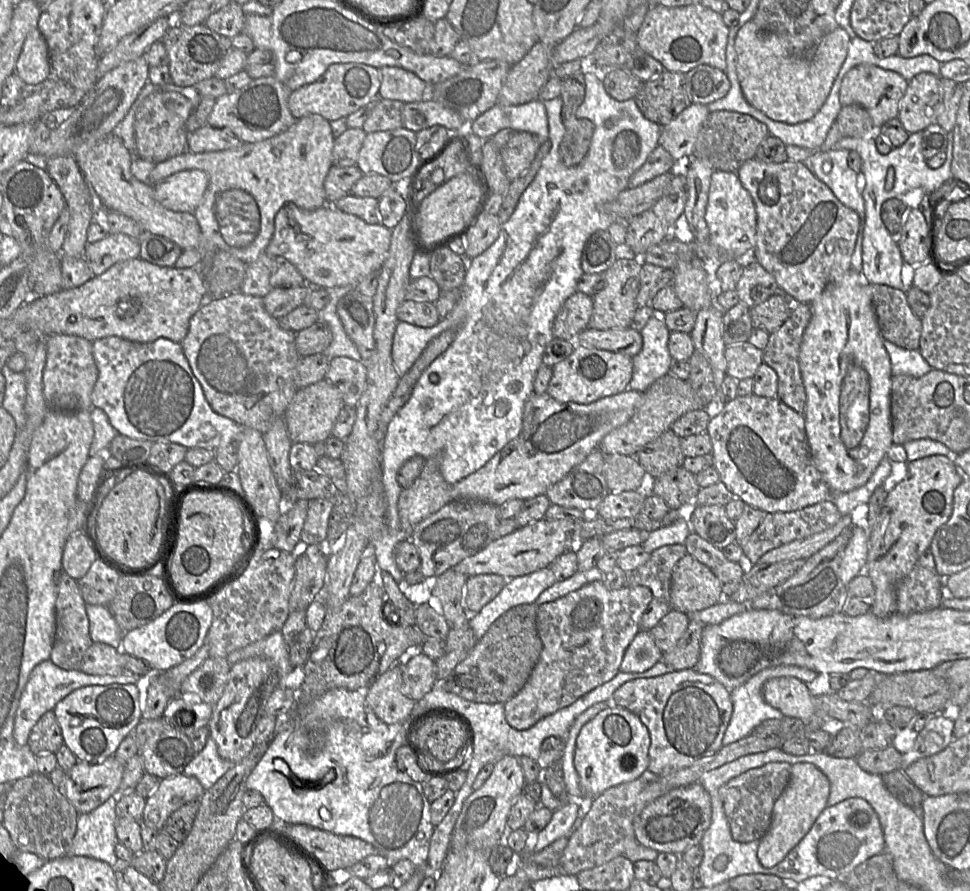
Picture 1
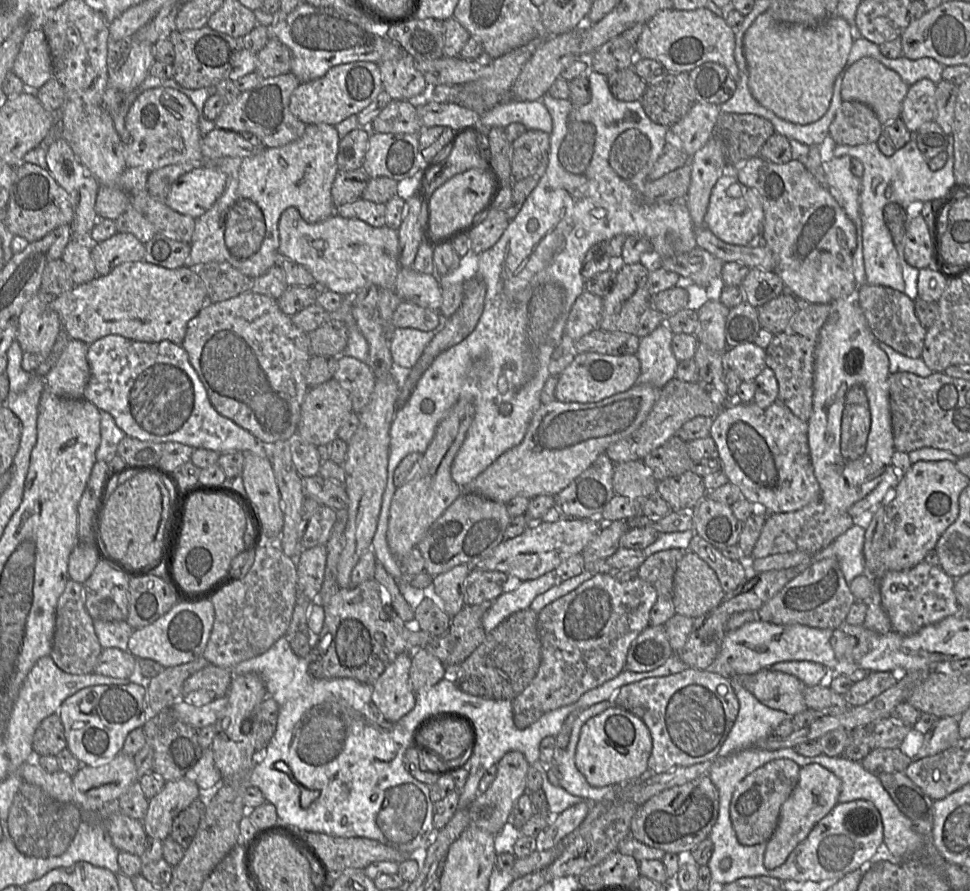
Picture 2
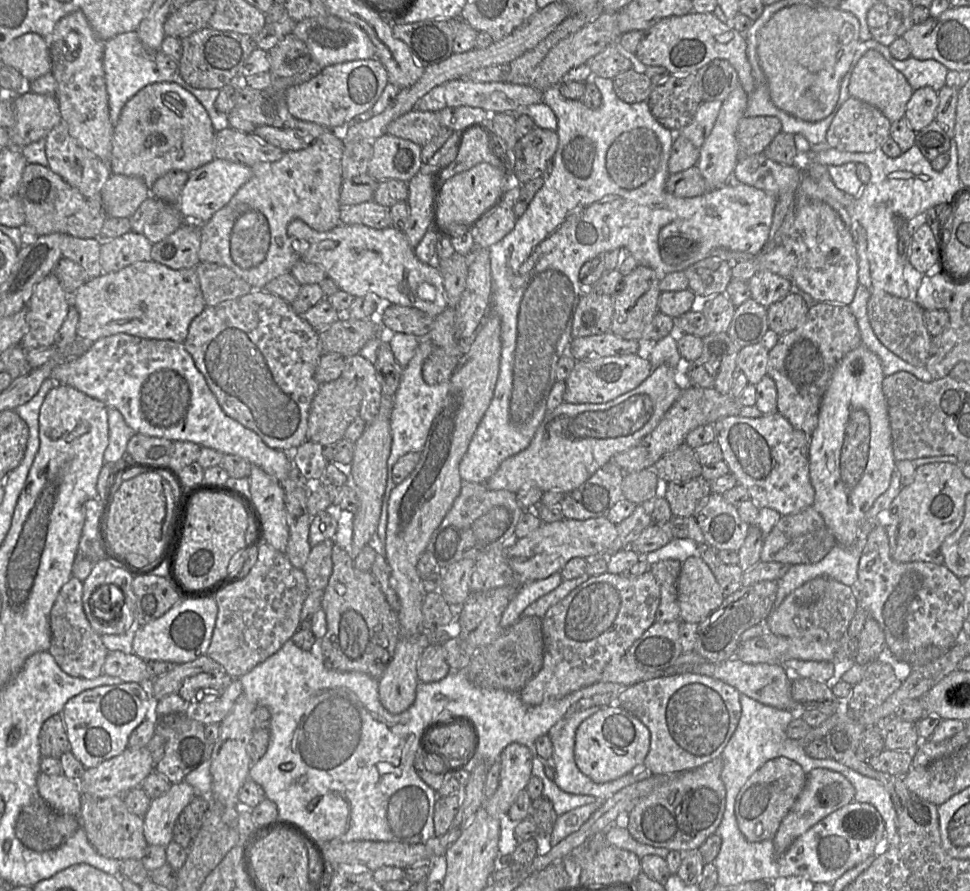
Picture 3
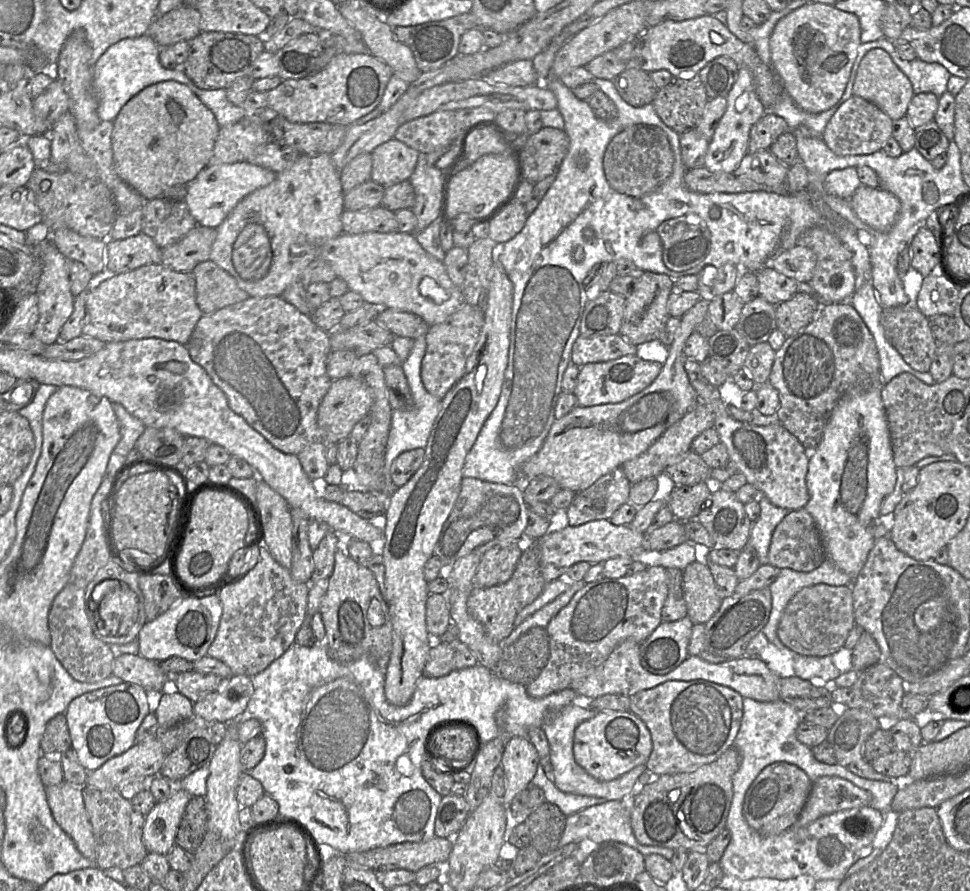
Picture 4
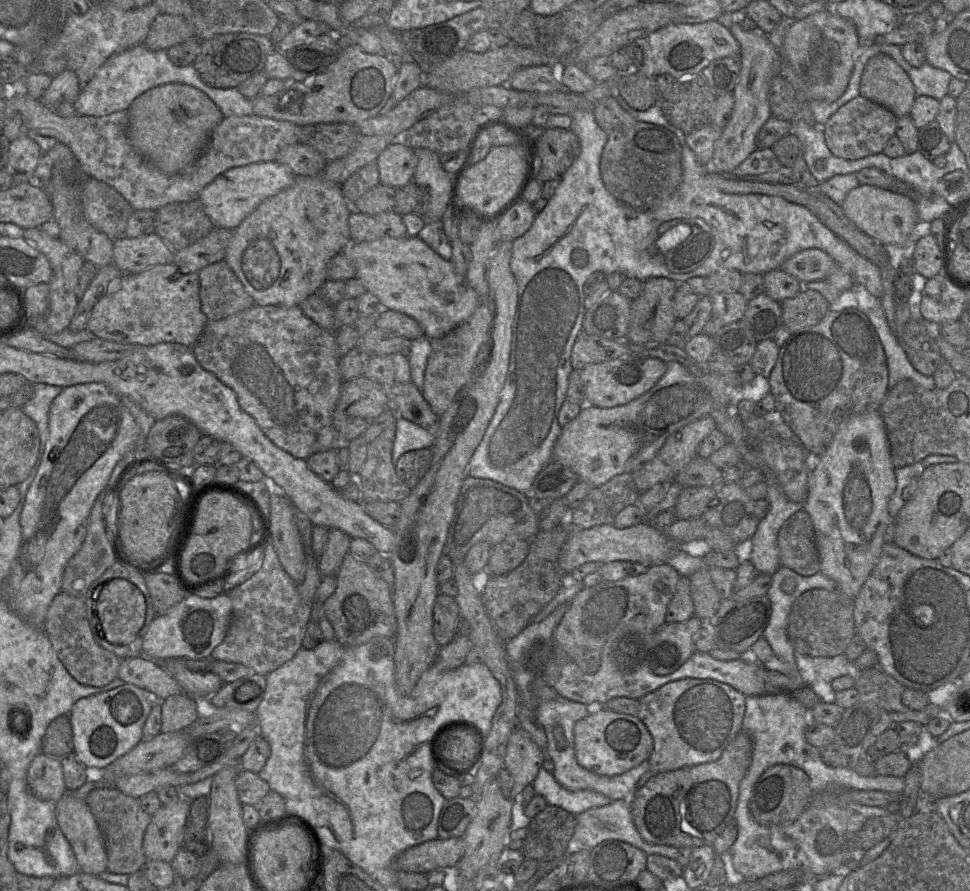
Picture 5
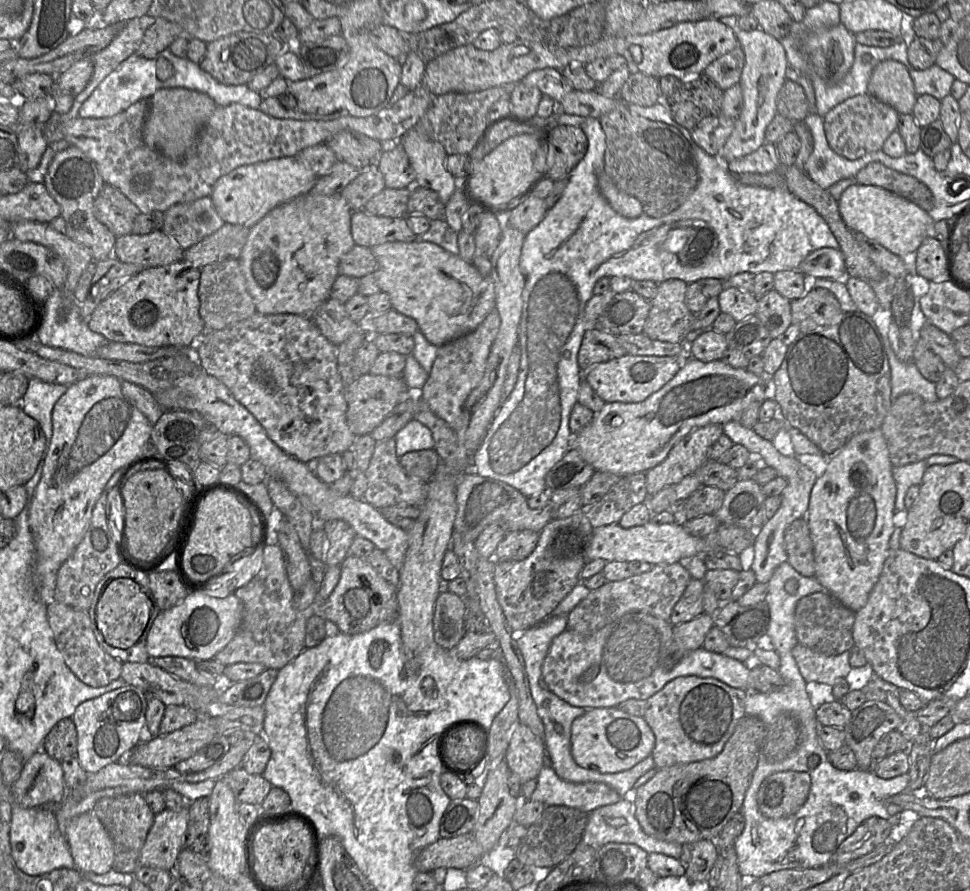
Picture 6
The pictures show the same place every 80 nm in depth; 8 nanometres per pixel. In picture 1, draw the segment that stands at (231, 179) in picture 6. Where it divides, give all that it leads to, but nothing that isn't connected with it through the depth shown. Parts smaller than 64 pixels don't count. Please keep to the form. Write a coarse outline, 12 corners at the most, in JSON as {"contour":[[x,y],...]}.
{"contour":[[176,172],[153,185],[167,209],[192,212],[209,185],[206,172]]}

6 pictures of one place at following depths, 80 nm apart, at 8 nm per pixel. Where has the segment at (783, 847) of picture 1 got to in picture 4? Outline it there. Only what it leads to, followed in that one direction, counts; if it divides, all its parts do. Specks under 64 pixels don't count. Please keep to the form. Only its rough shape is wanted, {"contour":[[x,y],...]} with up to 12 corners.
{"contour":[[848,780],[812,783],[792,827],[835,811],[870,805],[871,794]]}

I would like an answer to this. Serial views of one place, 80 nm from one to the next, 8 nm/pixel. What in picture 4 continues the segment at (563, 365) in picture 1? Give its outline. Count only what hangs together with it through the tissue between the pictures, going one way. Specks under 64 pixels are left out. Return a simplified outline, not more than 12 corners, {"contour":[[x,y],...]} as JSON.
{"contour":[[636,355],[579,367],[578,406],[620,403],[647,388],[661,364]]}

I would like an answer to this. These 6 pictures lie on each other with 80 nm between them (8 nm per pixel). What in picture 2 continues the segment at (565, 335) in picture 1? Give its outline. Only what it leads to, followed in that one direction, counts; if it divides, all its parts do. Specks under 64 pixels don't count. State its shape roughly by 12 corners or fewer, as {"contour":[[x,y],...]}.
{"contour":[[584,291],[564,333],[576,341],[600,329],[602,297]]}

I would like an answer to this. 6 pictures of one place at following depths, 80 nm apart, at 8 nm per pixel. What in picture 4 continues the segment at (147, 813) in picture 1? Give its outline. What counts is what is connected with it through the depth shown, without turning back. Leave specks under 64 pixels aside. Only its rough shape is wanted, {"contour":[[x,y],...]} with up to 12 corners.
{"contour":[[176,788],[145,816],[147,852],[168,855],[191,797]]}

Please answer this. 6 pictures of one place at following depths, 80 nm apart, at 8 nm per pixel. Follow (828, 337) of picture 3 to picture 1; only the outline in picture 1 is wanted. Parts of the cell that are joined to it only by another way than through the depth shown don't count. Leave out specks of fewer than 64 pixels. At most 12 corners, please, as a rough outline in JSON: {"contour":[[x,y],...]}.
{"contour":[[793,302],[769,335],[763,362],[777,374],[777,398],[804,413],[799,366],[810,304]]}

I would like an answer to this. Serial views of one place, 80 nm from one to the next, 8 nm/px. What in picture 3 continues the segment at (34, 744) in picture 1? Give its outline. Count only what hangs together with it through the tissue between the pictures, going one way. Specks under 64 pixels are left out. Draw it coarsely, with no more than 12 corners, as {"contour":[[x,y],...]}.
{"contour":[[62,714],[44,721],[39,733],[42,757],[70,750]]}

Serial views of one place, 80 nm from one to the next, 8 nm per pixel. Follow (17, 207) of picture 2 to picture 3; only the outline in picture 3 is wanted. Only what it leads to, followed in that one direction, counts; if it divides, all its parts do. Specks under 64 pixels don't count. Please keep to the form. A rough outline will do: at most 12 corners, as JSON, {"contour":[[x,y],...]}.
{"contour":[[26,165],[16,196],[38,236],[100,237],[100,196]]}

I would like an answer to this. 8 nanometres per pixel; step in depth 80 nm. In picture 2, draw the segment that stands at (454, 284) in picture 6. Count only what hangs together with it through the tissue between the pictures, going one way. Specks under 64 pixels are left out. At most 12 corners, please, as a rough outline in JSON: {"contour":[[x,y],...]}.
{"contour":[[334,213],[279,224],[280,257],[329,291],[367,285],[439,311],[439,278],[399,264],[397,230]]}

